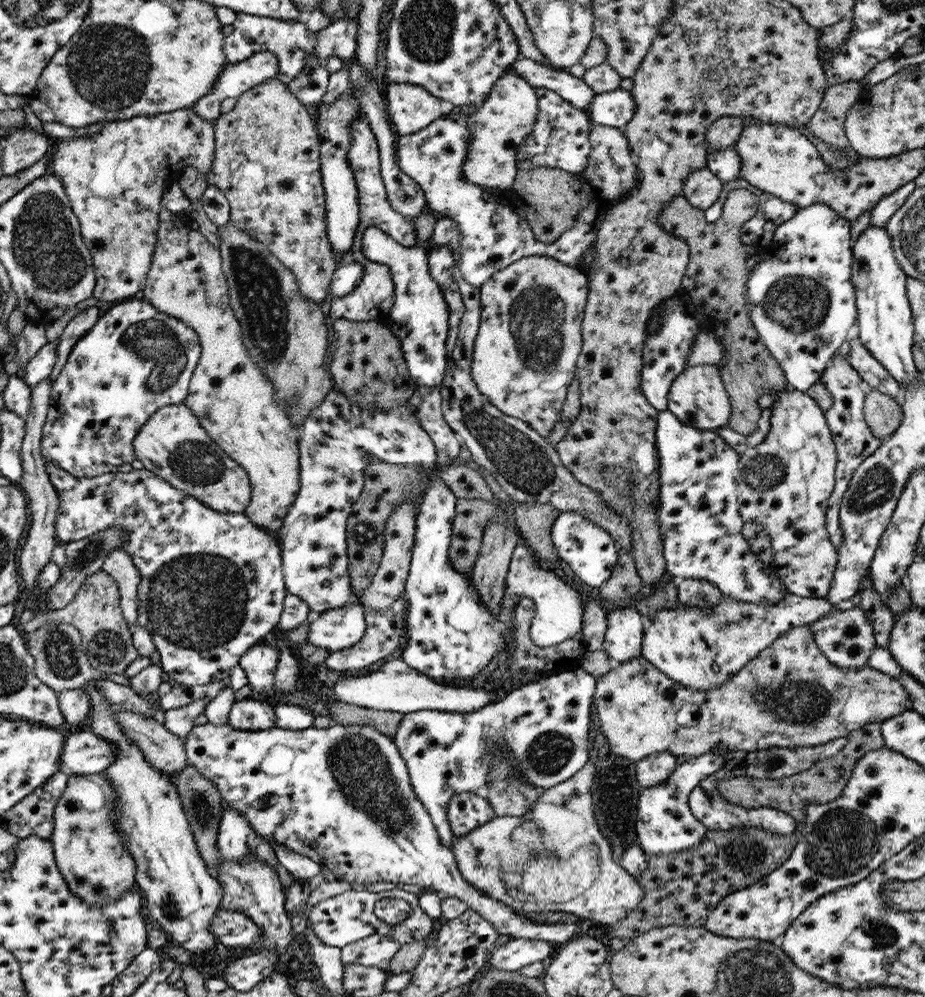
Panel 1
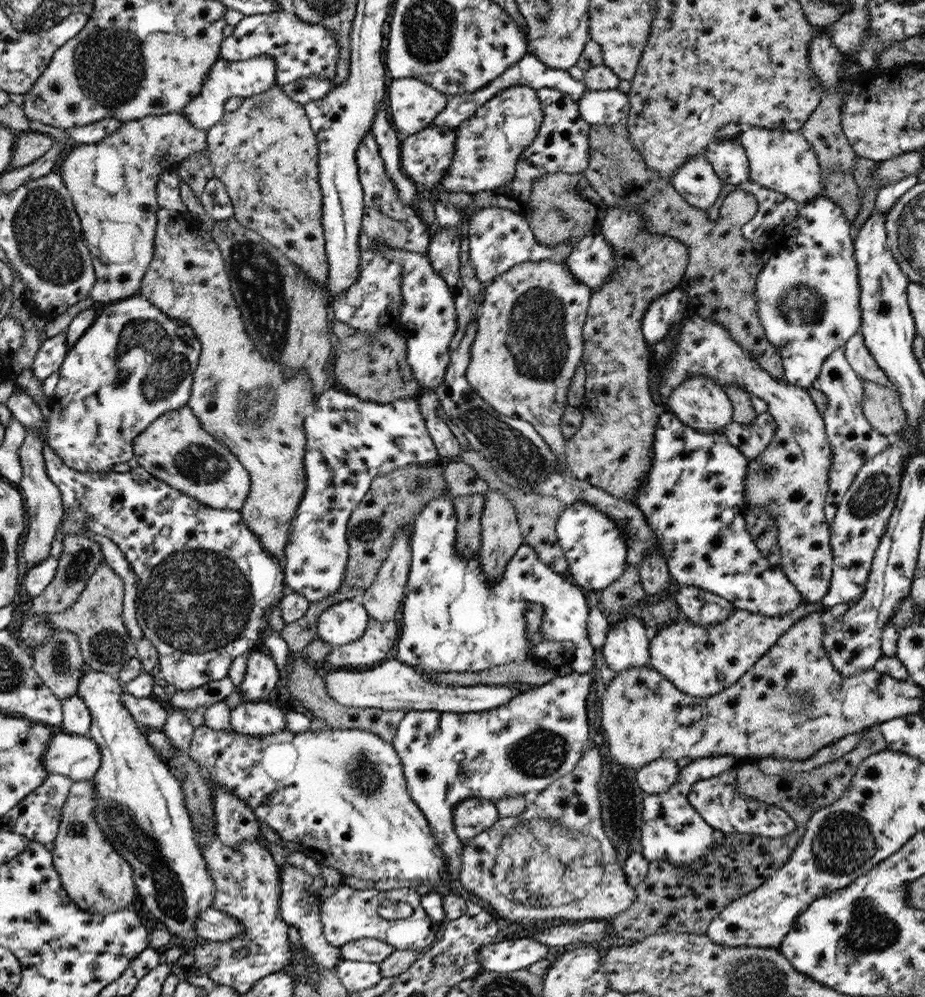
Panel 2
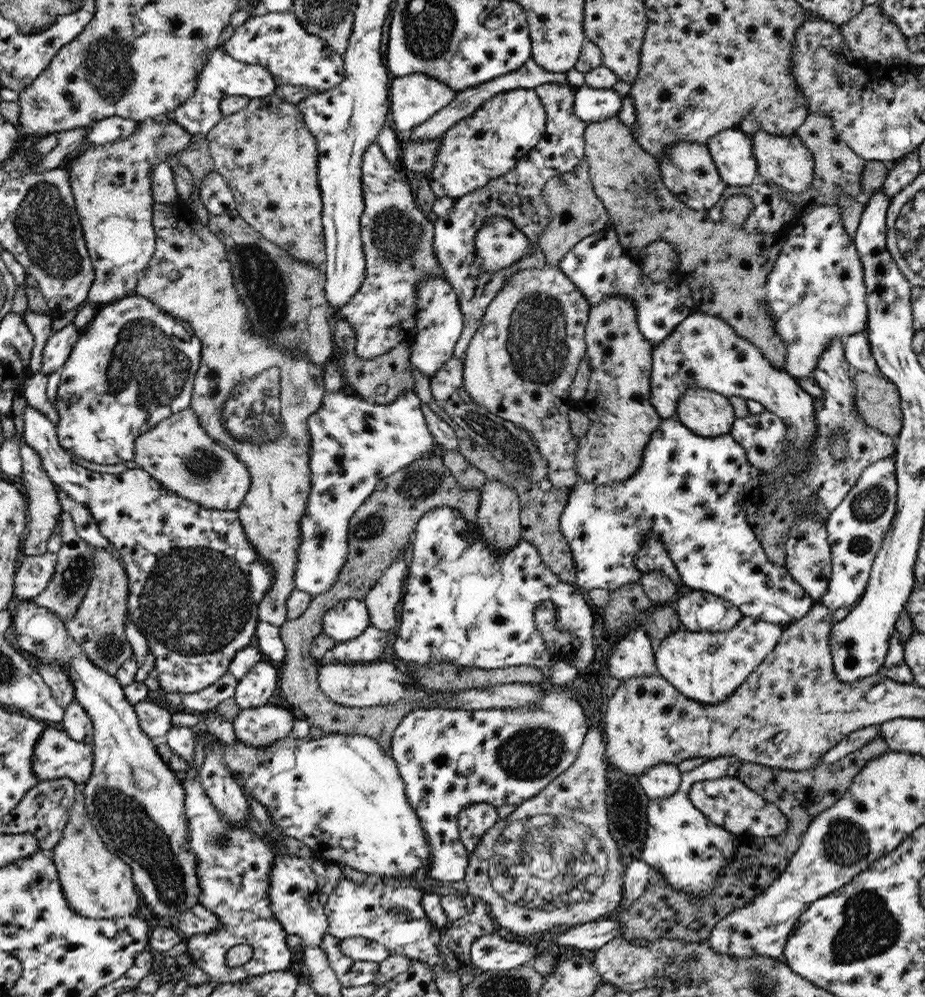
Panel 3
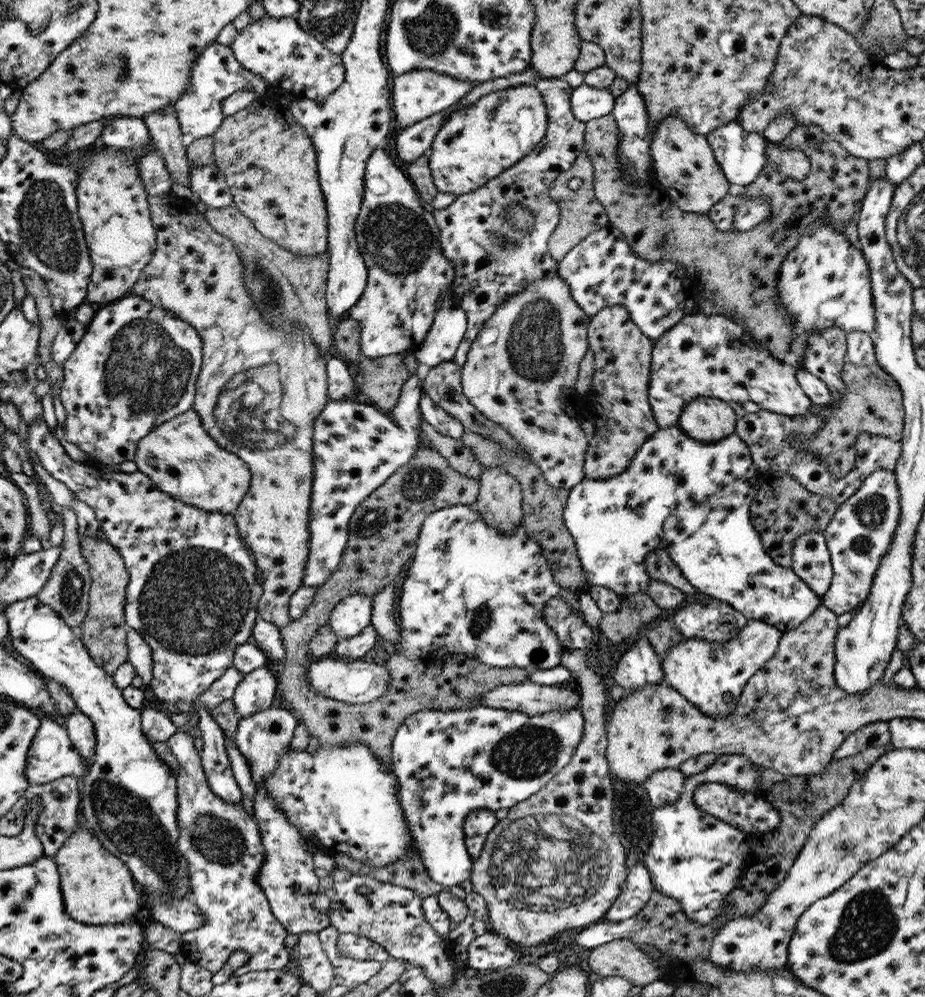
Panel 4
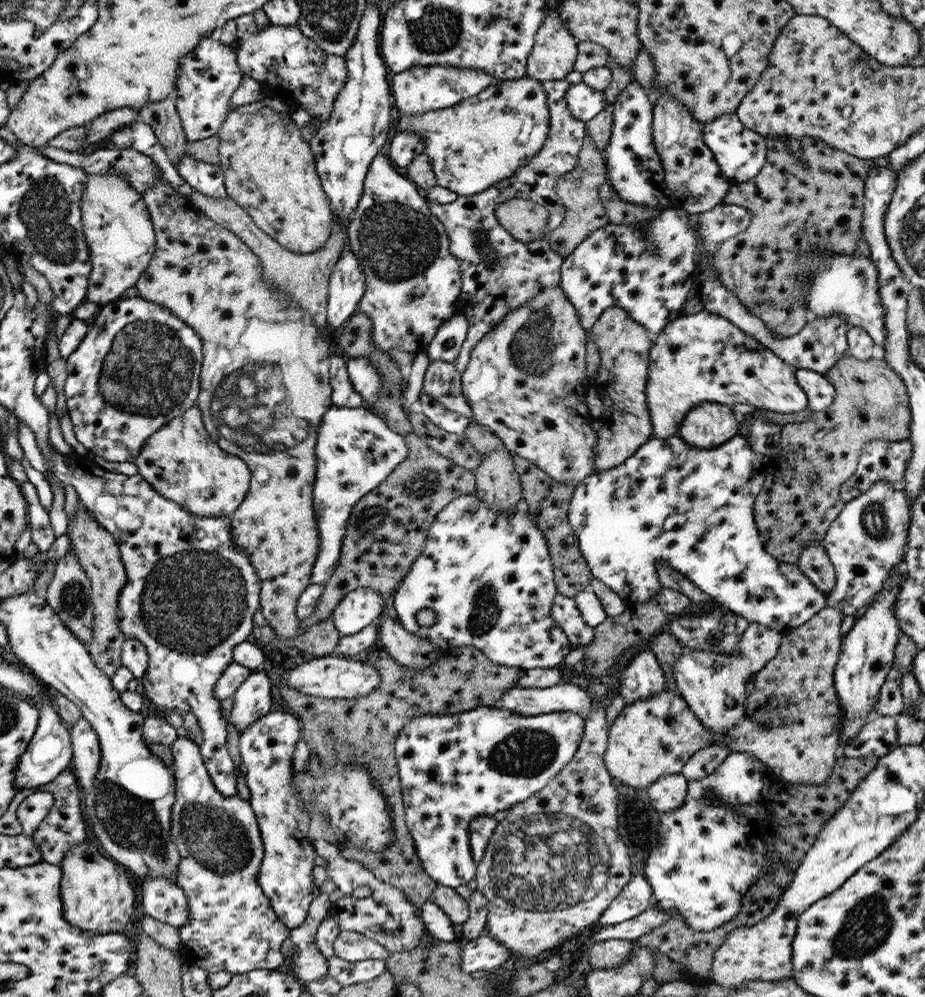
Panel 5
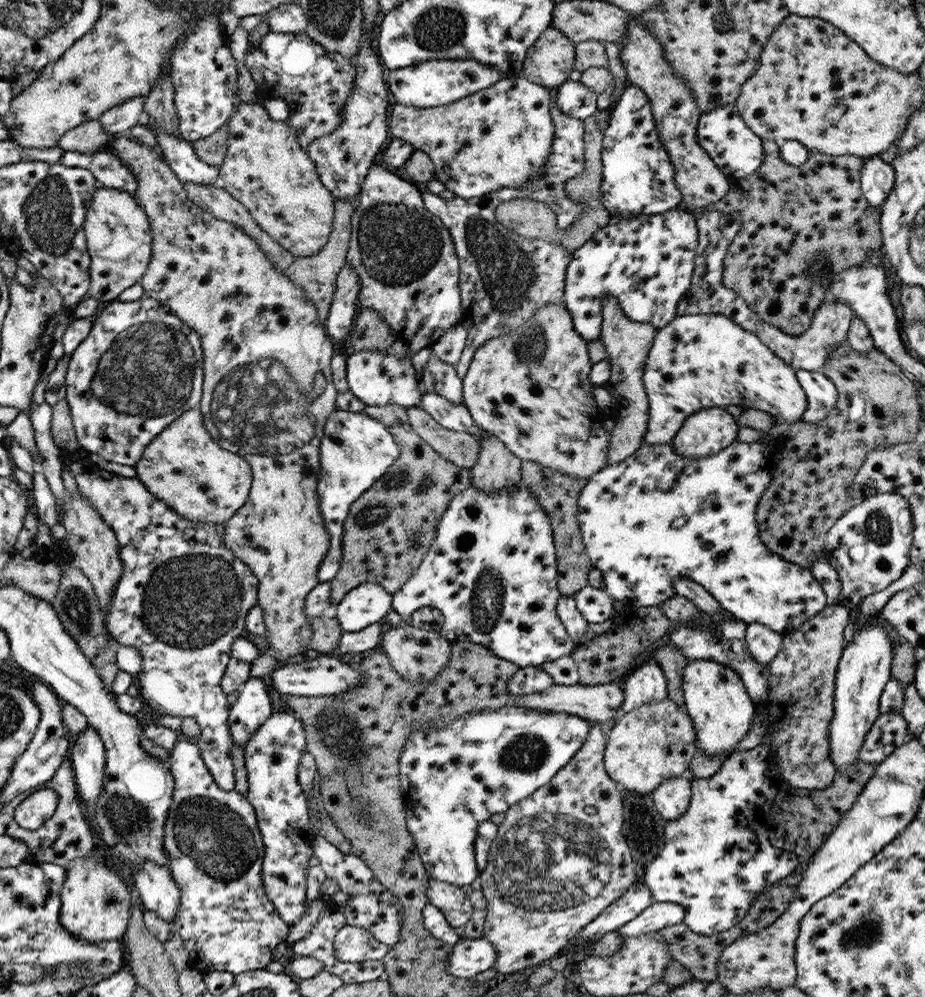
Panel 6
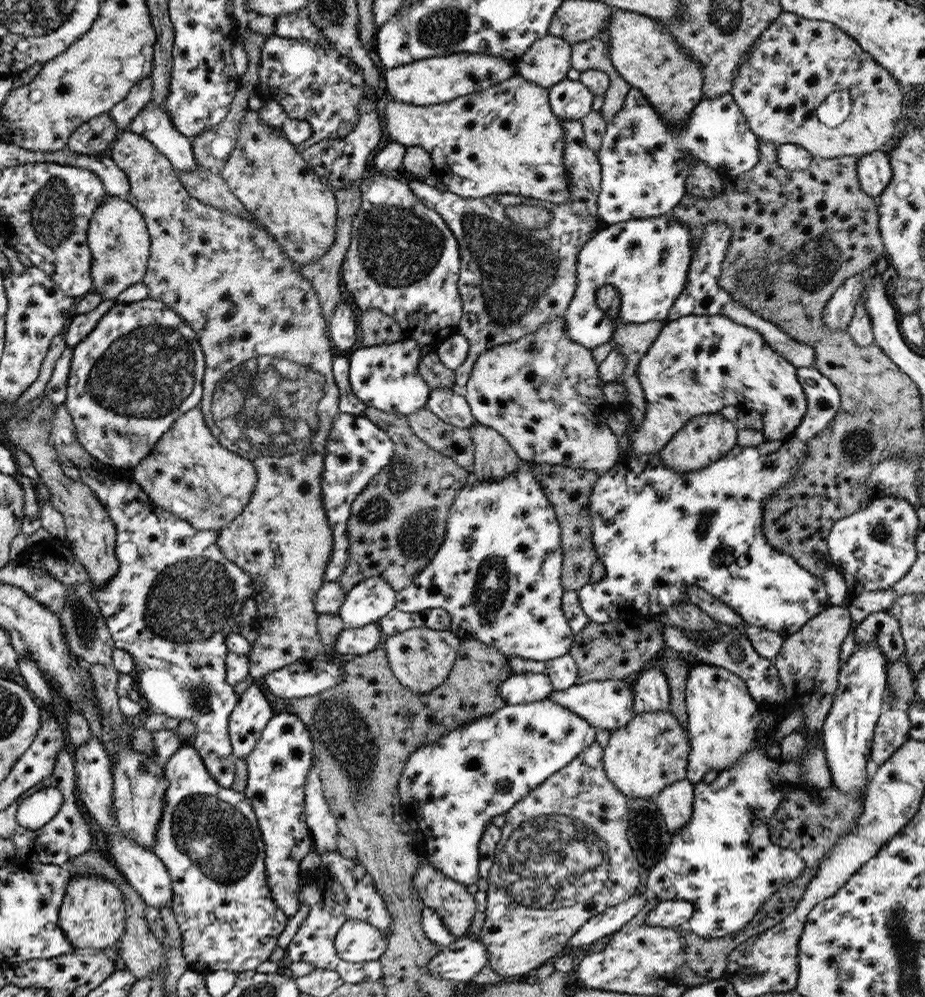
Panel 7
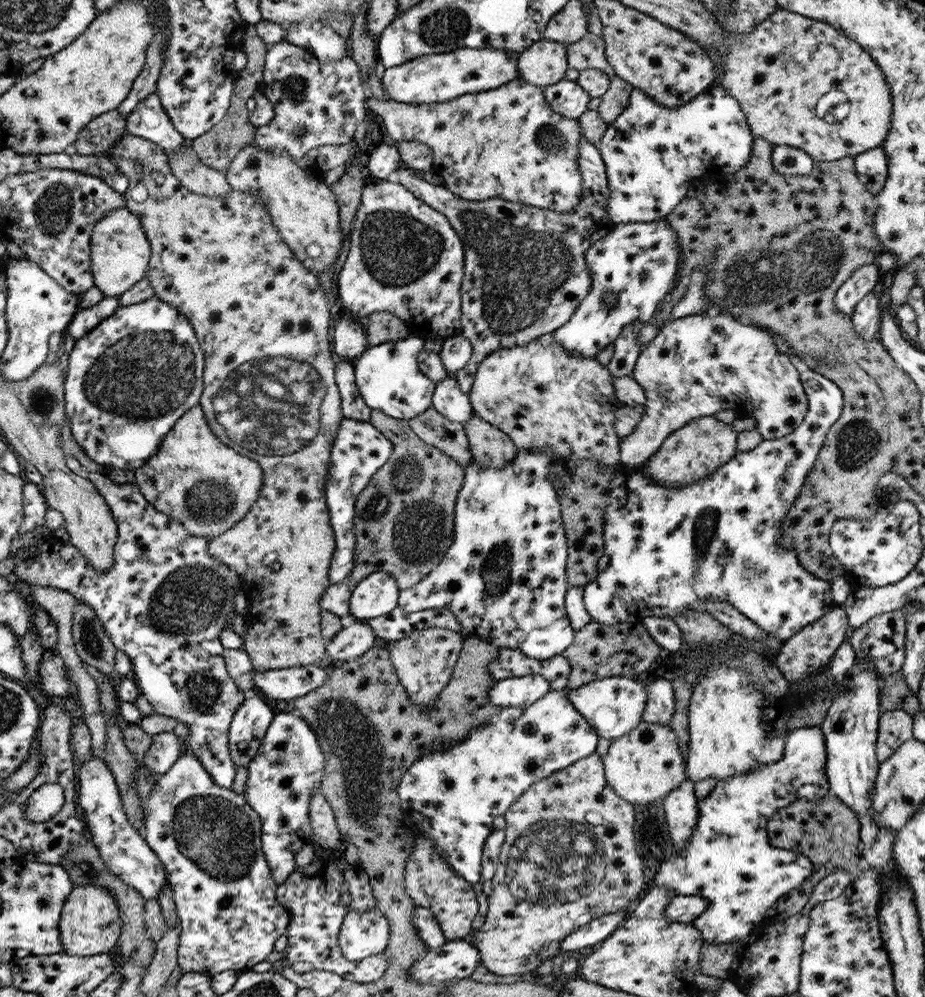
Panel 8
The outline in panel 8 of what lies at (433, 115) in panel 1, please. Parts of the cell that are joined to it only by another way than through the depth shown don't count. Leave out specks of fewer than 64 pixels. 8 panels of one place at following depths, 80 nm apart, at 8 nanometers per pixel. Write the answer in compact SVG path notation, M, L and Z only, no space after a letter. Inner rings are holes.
M463 48L454 52L424 55L385 69L381 81L386 98L406 104L443 103L456 97L498 88L519 77L519 54L493 48Z

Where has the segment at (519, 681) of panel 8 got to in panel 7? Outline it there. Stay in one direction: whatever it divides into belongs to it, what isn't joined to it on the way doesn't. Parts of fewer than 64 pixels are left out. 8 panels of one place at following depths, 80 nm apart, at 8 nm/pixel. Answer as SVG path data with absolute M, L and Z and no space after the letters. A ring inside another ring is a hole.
M524 672L510 674L498 687L498 694L508 705L526 704L546 699L553 691L552 683L544 674Z

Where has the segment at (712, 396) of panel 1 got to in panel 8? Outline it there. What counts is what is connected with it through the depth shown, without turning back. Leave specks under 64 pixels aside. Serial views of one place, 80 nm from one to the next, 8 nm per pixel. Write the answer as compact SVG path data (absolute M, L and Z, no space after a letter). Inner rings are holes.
M701 416L672 432L658 450L644 462L646 475L665 486L692 484L714 473L737 453L737 432L715 416Z

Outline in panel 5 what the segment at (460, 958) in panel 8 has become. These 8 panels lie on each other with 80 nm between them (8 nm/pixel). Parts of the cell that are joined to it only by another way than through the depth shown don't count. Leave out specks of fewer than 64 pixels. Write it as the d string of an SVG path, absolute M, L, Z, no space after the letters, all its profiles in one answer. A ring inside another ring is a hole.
M487 933L472 939L460 950L462 971L468 973L504 969L511 960L508 948Z

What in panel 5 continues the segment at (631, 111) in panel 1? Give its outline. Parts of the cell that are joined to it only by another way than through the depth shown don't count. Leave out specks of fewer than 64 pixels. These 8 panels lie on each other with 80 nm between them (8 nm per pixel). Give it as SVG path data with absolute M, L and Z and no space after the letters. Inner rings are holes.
M582 81L578 84L570 84L564 98L574 118L584 123L608 108L603 91L594 90Z

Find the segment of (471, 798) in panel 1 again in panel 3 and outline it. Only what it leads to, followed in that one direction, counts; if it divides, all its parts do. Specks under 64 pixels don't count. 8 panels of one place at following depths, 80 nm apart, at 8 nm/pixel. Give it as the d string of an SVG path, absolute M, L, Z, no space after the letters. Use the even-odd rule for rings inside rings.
M480 802L464 808L458 815L458 830L462 845L470 854L478 847L480 839L499 820L497 807Z

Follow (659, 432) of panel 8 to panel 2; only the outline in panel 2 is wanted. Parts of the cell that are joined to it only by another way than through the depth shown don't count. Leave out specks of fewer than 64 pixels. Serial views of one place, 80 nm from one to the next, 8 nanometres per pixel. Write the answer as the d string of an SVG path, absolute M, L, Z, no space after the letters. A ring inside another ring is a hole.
M689 314L683 320L680 332L678 333L678 338L676 338L676 346L674 346L674 354L672 354L672 358L666 364L666 368L664 368L664 372L662 372L662 381L659 382L659 387L652 391L652 399L656 405L665 405L663 410L668 410L666 406L666 401L668 401L668 397L670 397L671 392L677 387L678 384L682 384L684 381L688 380L690 377L708 377L708 379L712 379L712 381L716 381L723 388L730 386L731 384L737 384L740 388L747 390L749 394L754 394L758 398L764 400L766 405L768 406L767 412L773 416L774 420L777 424L777 429L775 435L772 437L771 443L766 447L766 450L754 460L749 460L748 466L746 466L746 502L750 504L750 508L754 506L754 504L764 504L764 508L770 512L773 516L773 519L777 524L777 532L778 532L778 542L780 547L780 562L777 565L782 572L790 579L790 582L798 589L801 596L805 598L808 602L818 602L821 598L828 592L830 583L831 583L831 574L833 571L833 552L831 549L831 540L830 540L830 531L829 524L825 519L825 500L828 492L828 472L830 472L830 463L831 463L831 446L828 442L828 437L825 433L825 422L823 419L823 415L820 415L818 412L818 408L816 408L812 398L809 396L807 389L803 389L793 384L790 384L786 380L776 380L774 376L770 376L768 372L764 372L762 368L758 368L758 364L756 364L756 360L752 360L752 356L750 356L750 352L744 352L738 344L734 344L732 338L728 336L727 330L720 326L717 322L713 320L706 320L704 317L700 315Z

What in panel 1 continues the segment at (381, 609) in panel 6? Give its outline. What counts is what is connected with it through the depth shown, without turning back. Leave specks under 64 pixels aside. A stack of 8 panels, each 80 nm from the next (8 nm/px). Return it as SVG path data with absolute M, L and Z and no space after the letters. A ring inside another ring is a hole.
M362 604L346 605L313 616L307 642L332 653L358 643L367 630L363 608Z

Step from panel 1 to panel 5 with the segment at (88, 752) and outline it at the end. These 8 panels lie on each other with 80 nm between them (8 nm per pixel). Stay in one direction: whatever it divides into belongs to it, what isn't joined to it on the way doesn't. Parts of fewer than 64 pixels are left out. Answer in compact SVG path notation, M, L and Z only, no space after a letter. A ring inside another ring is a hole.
M44 695L39 702L40 722L34 738L30 742L27 751L24 752L18 766L18 774L15 776L15 784L21 789L36 788L51 783L58 778L63 770L74 764L74 749L71 747L71 731L62 720L54 704L51 695Z

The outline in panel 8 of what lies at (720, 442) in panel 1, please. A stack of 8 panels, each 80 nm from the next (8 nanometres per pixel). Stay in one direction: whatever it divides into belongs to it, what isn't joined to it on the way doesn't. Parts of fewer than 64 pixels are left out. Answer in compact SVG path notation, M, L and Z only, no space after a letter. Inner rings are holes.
M800 367L799 376L808 400L808 413L800 426L779 439L763 440L754 450L737 452L726 464L722 464L714 473L704 477L702 480L694 481L692 484L682 484L681 486L665 486L665 484L654 483L646 475L644 463L634 466L618 463L618 473L614 474L614 479L608 482L609 492L607 492L607 498L605 498L607 500L605 502L607 509L604 515L603 544L605 554L609 556L609 563L605 569L600 570L599 575L592 582L584 586L586 612L594 621L610 626L620 622L637 622L650 616L672 619L672 617L676 617L676 615L680 615L684 611L698 610L706 601L718 600L731 604L736 608L736 611L746 616L746 618L750 618L752 622L758 624L768 634L786 641L808 624L826 615L830 610L840 608L840 605L833 599L830 582L807 571L796 552L792 549L782 548L778 538L779 534L781 534L778 520L783 520L787 516L786 512L789 512L793 507L794 500L799 496L802 485L806 481L812 465L818 458L821 445L828 434L829 428L840 418L844 406L843 392L838 388L837 384L834 384L827 377L821 376L812 369L802 367Z

